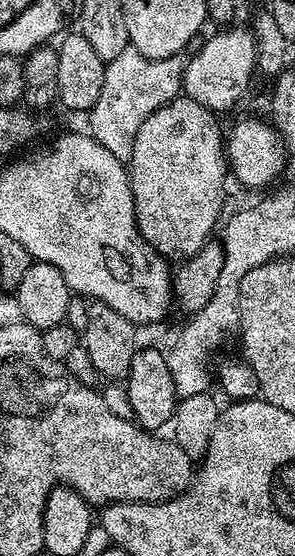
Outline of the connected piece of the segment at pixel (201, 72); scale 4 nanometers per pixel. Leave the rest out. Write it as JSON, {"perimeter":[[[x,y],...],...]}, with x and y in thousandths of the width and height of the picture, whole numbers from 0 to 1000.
{"perimeter":[[[803,45],[736,56],[620,119],[614,158],[644,180],[668,182],[722,203],[793,191],[864,133],[868,72],[858,58]]]}

